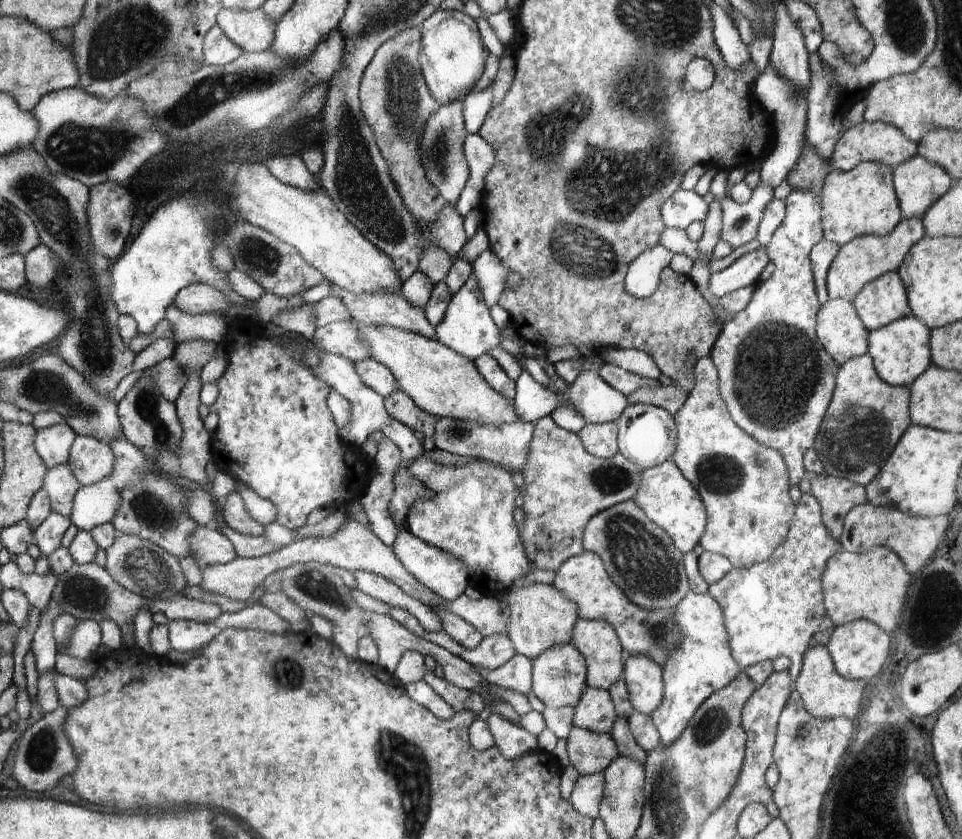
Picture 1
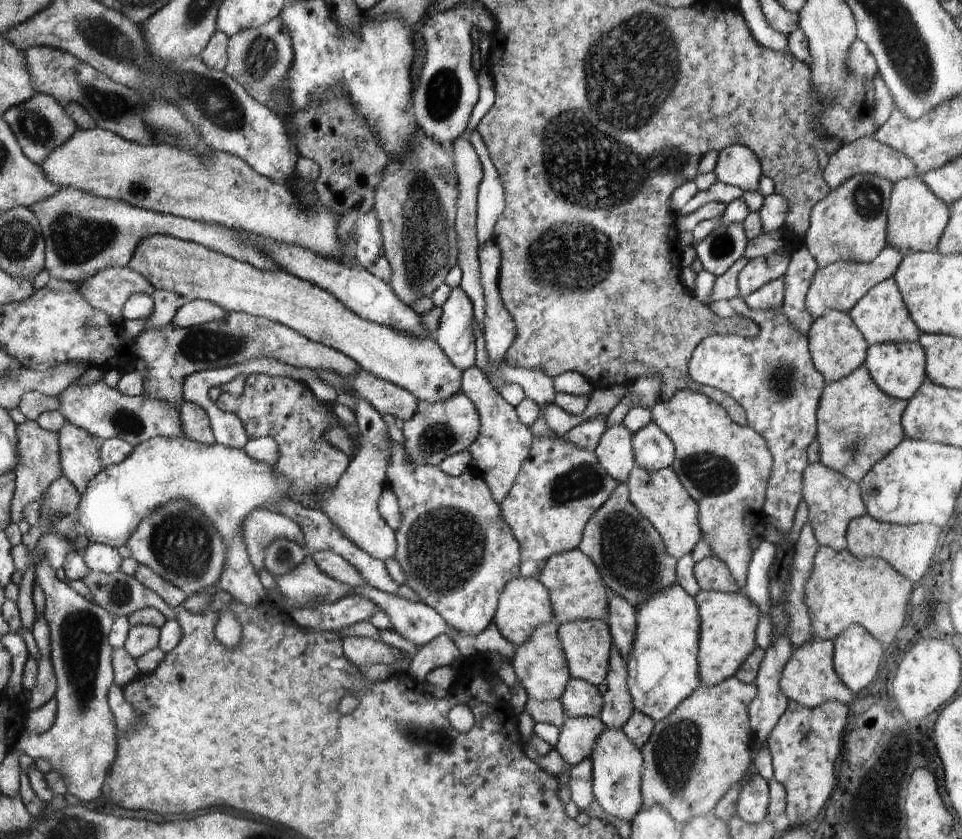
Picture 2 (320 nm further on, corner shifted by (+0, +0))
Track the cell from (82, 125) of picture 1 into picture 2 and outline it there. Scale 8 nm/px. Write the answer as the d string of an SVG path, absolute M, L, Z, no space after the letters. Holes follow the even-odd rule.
M42 93L34 94L32 99L21 105L10 107L2 118L10 125L25 155L38 165L42 164L56 148L66 144L78 130L76 122L69 116L64 106L53 96Z

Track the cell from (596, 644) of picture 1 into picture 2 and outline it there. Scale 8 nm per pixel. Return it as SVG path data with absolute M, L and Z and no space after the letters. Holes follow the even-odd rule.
M605 619L573 620L560 623L558 624L558 636L572 677L586 680L594 686L598 686L605 680L613 647L611 632Z

